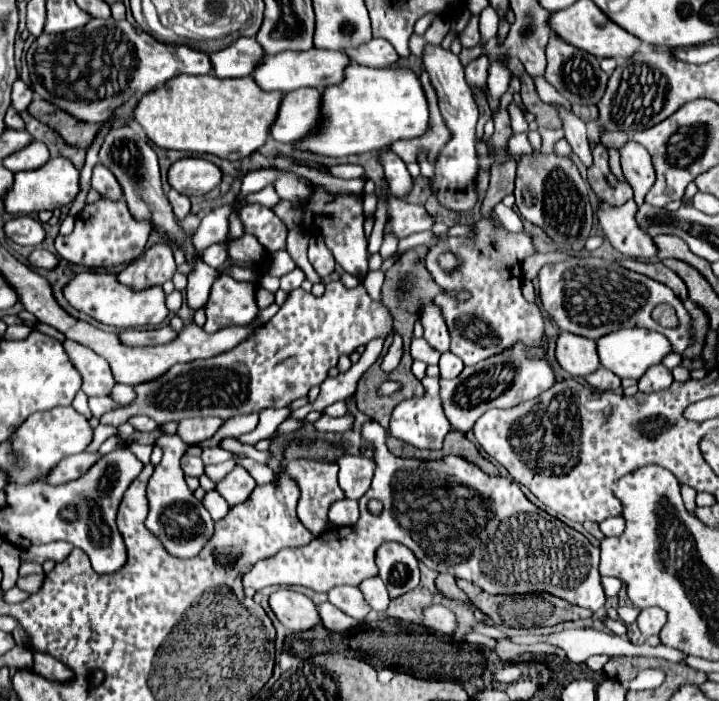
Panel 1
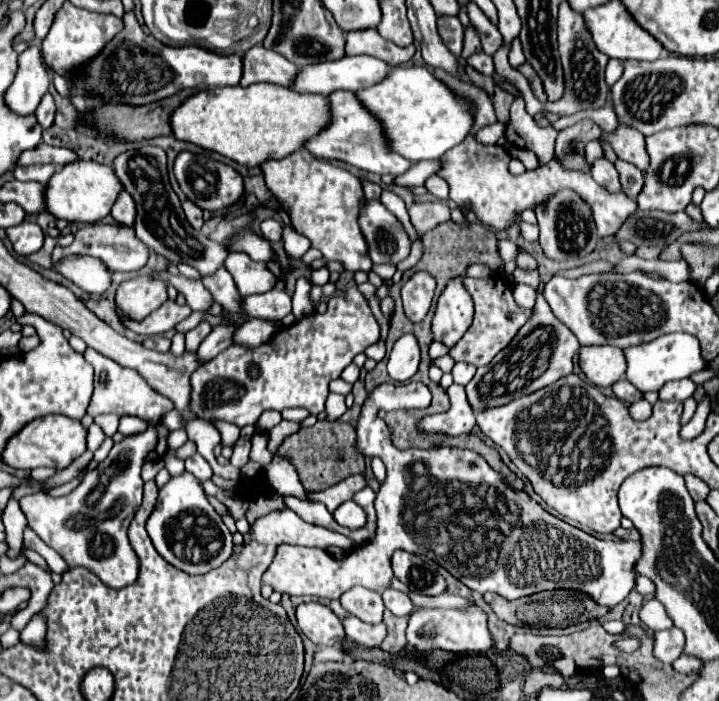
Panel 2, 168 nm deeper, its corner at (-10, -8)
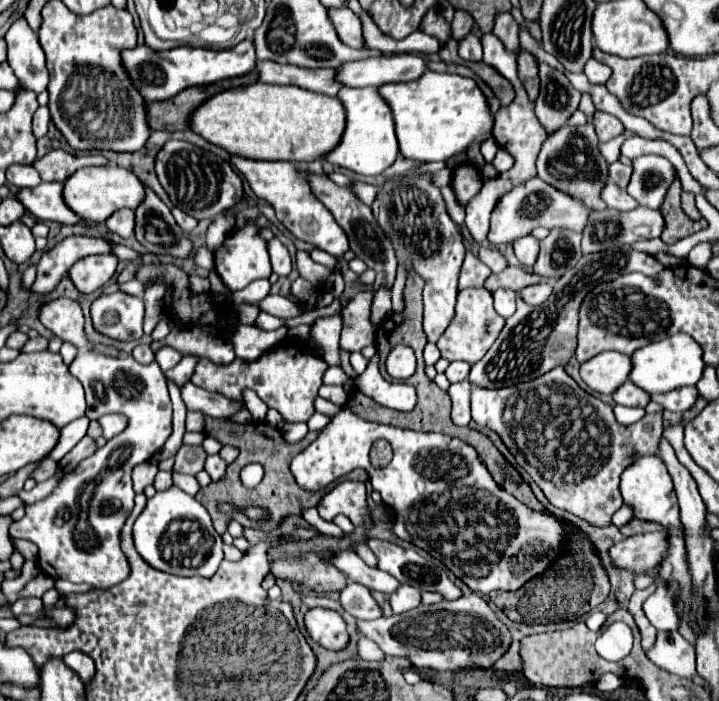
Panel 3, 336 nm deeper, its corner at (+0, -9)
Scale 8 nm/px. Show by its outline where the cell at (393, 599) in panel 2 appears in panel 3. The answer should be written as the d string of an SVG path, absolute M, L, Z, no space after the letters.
M402 584L396 592L390 594L390 606L392 606L394 614L408 612L408 610L416 608L418 604L420 604L420 590L416 590L408 584Z

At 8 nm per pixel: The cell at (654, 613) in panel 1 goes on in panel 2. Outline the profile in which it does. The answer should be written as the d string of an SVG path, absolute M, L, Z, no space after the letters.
M678 627L658 631L654 635L654 655L664 663L674 663L684 655L684 633Z

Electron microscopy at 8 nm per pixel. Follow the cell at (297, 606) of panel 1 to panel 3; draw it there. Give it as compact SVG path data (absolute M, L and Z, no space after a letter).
M310 608L304 614L304 626L310 638L328 650L340 650L348 644L346 622L338 612L326 608Z

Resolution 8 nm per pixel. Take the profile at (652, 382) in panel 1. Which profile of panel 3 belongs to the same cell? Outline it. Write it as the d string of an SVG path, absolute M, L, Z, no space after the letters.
M686 386L680 390L670 390L666 394L654 394L652 400L658 402L664 410L672 412L686 412L698 398L698 390L694 386Z

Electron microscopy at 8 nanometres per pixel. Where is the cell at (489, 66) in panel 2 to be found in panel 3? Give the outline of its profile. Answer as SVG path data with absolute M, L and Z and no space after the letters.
M468 34L466 38L462 38L462 42L458 44L458 54L462 60L468 62L480 62L482 60L482 46L476 34Z

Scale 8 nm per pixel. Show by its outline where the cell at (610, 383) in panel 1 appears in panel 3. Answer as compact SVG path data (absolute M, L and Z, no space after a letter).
M624 382L614 394L612 394L614 402L616 404L622 404L622 406L646 406L650 396L644 394L644 390L640 390L638 386L634 386L632 382Z

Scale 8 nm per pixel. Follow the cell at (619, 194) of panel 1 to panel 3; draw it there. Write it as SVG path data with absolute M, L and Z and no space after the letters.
M614 162L608 166L608 176L612 182L616 182L620 188L626 188L628 186L628 180L630 180L630 174L632 174L632 166L624 166L620 162Z

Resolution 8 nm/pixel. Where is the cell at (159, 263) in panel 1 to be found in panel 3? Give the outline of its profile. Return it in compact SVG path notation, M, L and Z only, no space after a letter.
M126 292L100 296L92 304L94 328L114 340L138 340L142 336L144 300Z

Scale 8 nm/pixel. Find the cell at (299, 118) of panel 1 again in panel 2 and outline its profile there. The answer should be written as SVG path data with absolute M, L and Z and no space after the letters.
M336 91L332 95L328 95L328 101L330 101L330 109L332 109L330 125L306 143L306 149L314 157L344 161L348 165L354 165L358 169L364 169L364 171L376 173L376 175L384 175L384 173L402 175L404 171L408 171L410 161L406 161L402 155L390 151L390 145L386 141L386 131L382 131L382 121L378 121L374 117L374 113L370 113L362 105L362 101L358 101L356 93Z

